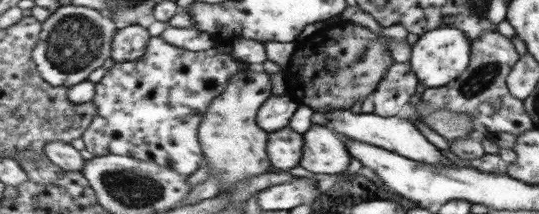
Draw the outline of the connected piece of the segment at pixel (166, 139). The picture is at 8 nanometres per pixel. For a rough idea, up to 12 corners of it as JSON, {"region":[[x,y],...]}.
{"region":[[160,35],[98,83],[95,157],[191,176],[240,67]]}

